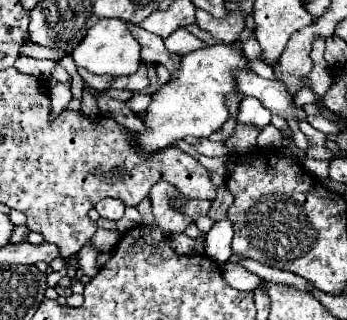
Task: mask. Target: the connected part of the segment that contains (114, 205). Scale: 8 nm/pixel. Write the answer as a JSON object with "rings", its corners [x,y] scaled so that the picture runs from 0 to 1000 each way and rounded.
{"rings":[[[291,622],[274,653],[285,659],[291,678],[303,684],[326,684],[326,691],[343,691],[360,666],[360,634],[349,634],[349,622]]]}

